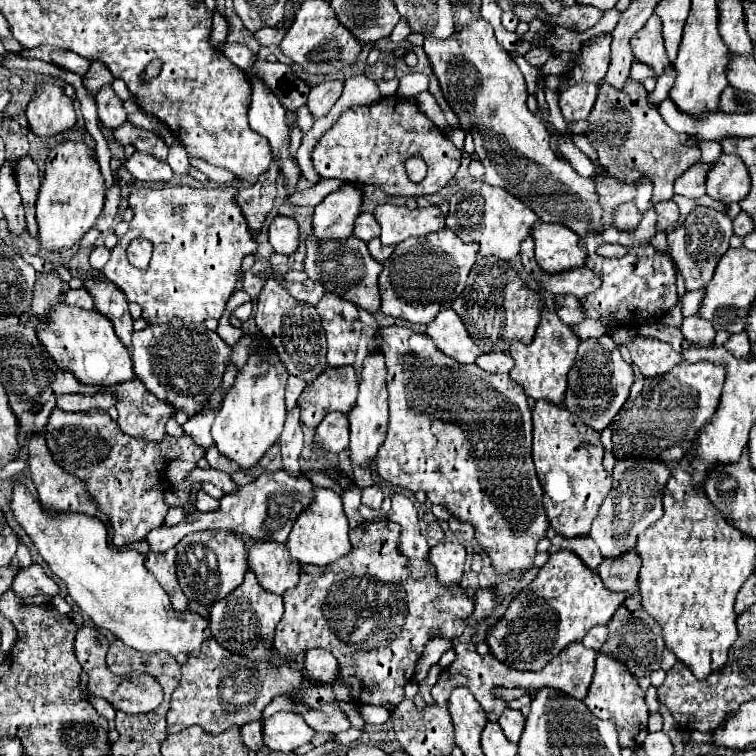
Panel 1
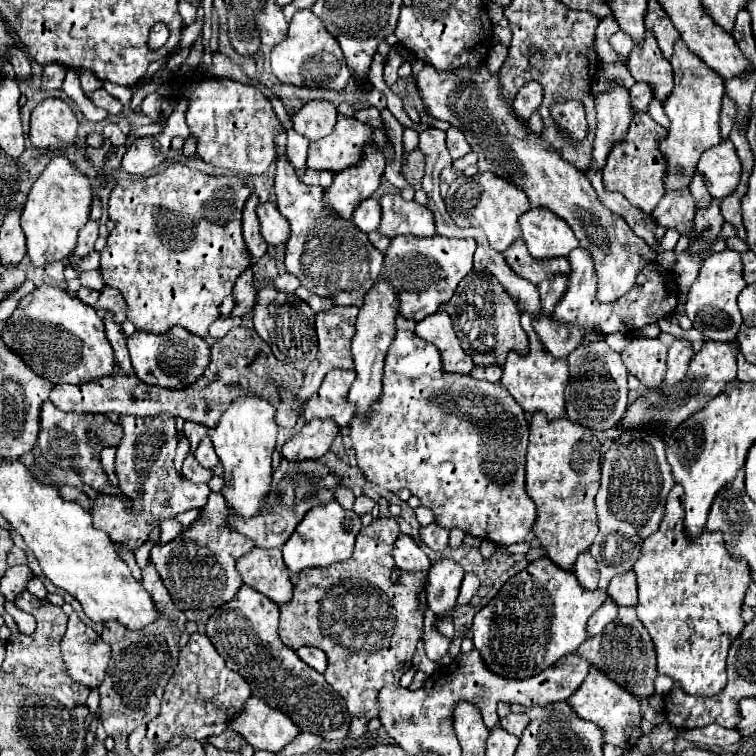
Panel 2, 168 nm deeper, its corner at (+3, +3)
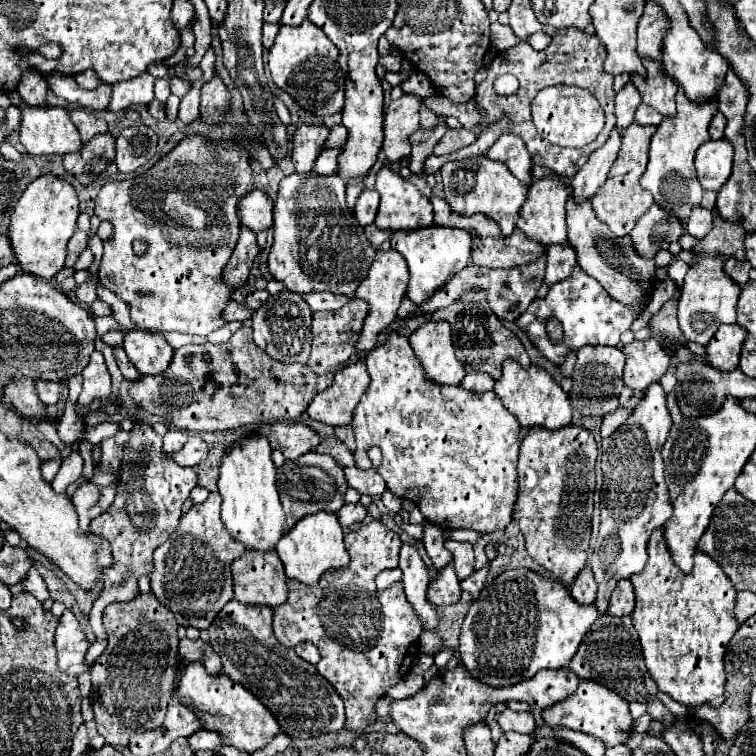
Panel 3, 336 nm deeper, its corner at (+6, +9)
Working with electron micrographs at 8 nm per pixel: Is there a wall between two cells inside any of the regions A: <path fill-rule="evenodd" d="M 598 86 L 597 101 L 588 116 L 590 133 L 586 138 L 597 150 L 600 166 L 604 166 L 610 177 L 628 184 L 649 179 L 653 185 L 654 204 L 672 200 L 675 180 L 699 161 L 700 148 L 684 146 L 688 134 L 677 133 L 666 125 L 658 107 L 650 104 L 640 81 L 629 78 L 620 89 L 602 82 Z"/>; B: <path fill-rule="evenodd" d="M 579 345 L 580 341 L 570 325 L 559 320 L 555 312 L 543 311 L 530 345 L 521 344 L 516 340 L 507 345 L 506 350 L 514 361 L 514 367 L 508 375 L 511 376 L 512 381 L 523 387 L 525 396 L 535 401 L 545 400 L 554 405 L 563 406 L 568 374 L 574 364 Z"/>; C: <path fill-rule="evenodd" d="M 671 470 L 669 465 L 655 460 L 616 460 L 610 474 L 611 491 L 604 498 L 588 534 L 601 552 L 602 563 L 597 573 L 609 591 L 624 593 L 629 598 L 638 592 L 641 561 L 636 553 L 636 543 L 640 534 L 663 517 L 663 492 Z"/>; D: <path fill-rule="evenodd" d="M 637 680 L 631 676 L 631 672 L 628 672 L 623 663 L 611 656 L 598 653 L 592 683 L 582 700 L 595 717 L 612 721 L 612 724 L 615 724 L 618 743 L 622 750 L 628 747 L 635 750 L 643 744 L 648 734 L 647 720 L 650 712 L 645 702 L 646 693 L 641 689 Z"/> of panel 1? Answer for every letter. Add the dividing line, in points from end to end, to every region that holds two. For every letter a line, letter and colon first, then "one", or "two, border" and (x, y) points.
A: one
B: one
C: two, border (635, 550), (633, 549), (623, 556), (616, 558), (602, 558)
D: one

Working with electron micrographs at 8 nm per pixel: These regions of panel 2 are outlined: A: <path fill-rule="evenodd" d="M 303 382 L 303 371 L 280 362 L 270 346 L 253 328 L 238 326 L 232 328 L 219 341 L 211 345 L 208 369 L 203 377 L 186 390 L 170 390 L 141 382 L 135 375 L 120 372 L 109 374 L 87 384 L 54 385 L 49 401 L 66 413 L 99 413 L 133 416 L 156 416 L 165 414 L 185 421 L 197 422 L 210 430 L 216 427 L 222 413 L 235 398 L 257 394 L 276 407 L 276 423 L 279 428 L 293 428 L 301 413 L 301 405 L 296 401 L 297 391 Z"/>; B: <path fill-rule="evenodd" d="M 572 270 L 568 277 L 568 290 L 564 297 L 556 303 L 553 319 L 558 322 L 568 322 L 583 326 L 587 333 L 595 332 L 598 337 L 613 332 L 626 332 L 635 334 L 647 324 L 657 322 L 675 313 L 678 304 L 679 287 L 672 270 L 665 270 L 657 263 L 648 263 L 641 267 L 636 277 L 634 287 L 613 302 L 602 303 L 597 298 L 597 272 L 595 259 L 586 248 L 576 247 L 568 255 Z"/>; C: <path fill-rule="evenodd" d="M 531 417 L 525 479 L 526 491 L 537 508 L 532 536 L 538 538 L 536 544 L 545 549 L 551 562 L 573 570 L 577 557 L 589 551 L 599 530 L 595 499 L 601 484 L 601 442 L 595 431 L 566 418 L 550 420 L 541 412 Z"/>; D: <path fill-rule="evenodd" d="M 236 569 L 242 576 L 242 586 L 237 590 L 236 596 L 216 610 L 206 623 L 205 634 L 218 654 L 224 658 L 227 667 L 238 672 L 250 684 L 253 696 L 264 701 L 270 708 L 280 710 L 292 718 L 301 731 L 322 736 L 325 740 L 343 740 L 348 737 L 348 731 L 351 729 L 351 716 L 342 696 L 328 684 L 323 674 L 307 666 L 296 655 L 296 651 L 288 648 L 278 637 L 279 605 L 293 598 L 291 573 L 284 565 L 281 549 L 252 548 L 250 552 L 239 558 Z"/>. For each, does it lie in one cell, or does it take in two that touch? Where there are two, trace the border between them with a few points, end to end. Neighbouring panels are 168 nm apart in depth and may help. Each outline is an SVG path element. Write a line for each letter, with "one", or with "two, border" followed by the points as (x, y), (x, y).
A: one
B: one
C: one
D: two, border (243, 583), (245, 582), (260, 593), (263, 593), (278, 605)

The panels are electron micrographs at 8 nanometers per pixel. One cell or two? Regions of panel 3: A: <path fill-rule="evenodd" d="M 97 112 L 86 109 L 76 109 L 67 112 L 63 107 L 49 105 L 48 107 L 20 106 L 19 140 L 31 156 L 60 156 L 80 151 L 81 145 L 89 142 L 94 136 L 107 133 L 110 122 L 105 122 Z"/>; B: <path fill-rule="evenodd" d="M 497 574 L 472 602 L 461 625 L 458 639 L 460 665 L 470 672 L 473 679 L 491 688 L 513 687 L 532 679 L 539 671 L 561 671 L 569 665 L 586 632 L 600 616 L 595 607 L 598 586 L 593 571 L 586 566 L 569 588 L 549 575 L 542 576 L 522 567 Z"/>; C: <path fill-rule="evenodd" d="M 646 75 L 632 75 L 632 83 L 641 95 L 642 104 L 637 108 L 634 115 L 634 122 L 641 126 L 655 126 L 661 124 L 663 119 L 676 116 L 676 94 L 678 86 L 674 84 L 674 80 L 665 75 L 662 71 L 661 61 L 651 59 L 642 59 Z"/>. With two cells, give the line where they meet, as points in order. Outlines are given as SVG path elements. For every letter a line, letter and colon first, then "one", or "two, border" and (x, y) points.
A: two, border (68, 112), (68, 118), (76, 127), (80, 140), (83, 143)
B: two, border (569, 588), (569, 594), (576, 601), (582, 605), (594, 606)
C: two, border (642, 103), (654, 108), (664, 118)

